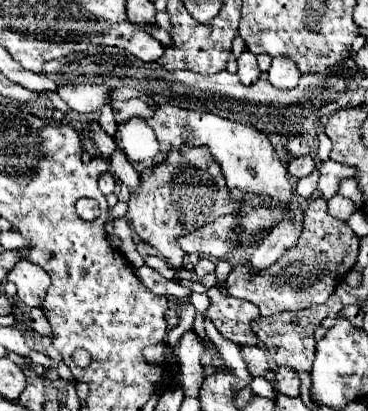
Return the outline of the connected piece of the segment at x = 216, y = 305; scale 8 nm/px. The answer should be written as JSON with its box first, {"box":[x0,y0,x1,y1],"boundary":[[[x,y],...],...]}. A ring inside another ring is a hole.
{"box":[207,284,261,344],"boundary":[[[215,284],[207,290],[209,308],[207,318],[215,328],[235,344],[257,344],[257,334],[251,330],[253,322],[261,318],[257,306],[247,300],[237,300],[229,296],[225,284]]]}

